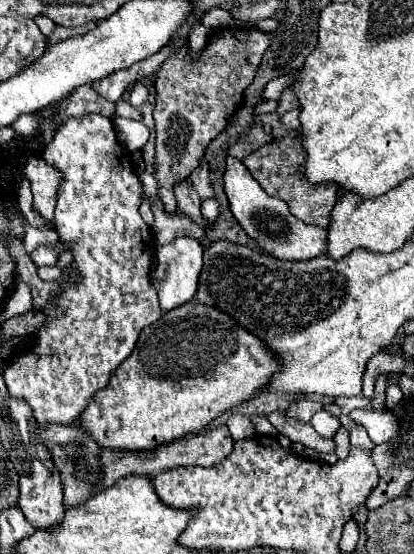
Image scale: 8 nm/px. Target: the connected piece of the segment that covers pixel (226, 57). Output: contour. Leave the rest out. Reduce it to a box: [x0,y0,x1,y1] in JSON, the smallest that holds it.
[154,28,270,212]

